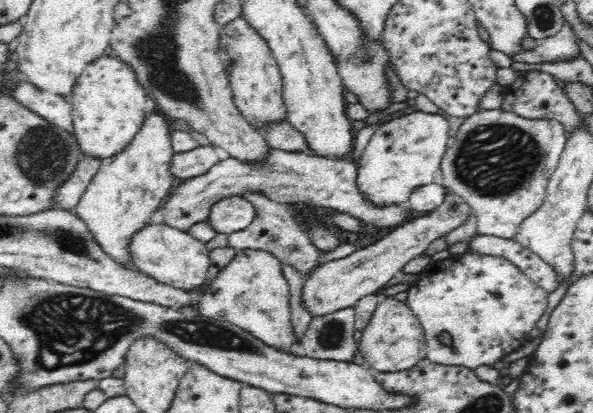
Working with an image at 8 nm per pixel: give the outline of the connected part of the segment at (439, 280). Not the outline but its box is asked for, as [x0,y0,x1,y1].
[402,253,549,370]

